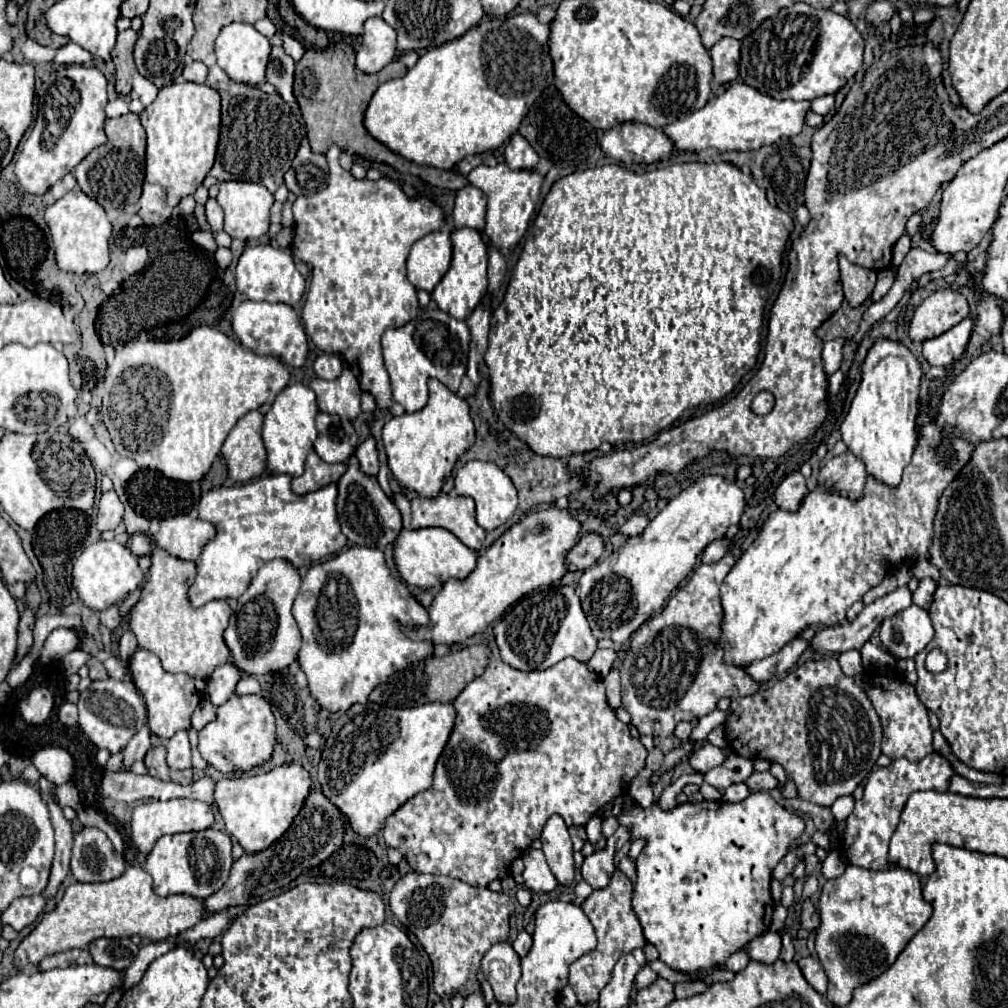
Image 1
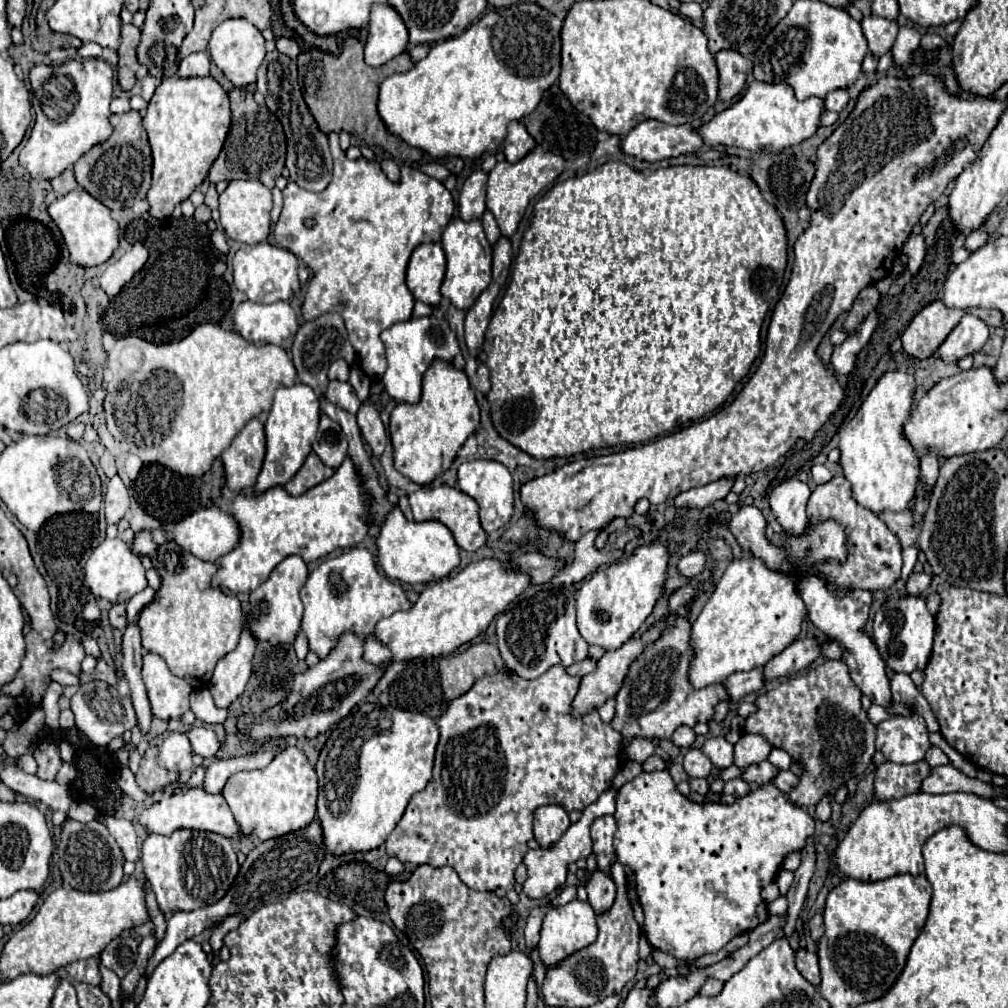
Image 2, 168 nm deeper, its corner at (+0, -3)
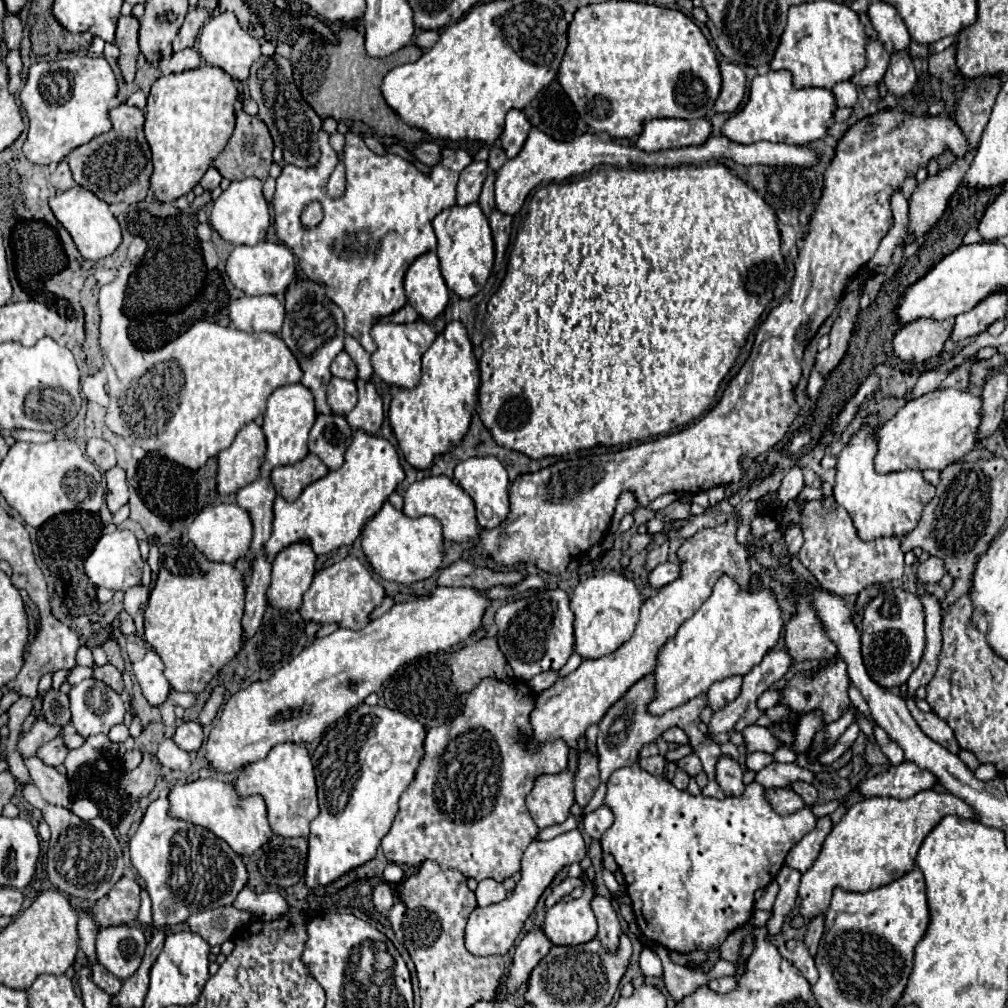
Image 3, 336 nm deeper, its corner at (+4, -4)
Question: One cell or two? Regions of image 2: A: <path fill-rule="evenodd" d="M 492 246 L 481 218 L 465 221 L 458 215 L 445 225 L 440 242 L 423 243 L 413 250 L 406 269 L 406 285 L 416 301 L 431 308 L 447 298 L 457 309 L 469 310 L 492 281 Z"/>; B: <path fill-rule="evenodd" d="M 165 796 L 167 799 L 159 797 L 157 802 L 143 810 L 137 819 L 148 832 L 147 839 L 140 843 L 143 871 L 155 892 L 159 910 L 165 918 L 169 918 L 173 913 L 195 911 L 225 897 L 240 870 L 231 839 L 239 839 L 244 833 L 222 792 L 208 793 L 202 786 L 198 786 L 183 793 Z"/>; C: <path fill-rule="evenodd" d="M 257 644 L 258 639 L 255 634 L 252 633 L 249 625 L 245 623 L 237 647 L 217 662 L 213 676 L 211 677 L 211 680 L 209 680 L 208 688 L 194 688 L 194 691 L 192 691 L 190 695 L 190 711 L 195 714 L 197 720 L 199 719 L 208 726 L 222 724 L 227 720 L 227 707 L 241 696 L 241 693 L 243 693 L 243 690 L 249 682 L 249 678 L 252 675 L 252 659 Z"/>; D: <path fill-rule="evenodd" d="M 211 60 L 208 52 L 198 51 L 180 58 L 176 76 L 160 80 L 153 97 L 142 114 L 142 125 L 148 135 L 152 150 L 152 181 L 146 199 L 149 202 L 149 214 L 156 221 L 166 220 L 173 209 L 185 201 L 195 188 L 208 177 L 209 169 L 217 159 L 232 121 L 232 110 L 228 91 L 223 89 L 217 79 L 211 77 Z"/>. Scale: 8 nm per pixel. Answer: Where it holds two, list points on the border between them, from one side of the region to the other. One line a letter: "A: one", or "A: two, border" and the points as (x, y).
A: two, border (440, 241), (445, 257), (445, 271), (439, 288), (442, 297)
B: two, border (148, 833), (168, 834), (176, 828), (193, 828), (216, 832), (230, 839)
C: two, border (208, 688), (214, 703), (219, 707), (226, 708)
D: two, border (209, 75), (192, 76), (176, 76)

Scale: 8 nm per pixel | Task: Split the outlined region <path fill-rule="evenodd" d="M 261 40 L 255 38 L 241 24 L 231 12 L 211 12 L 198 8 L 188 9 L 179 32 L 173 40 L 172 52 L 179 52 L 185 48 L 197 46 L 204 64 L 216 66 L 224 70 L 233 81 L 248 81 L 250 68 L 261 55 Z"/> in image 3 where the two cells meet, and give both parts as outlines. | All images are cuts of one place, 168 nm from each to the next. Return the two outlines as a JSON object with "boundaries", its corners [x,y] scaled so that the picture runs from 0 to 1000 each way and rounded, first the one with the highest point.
{"boundaries":[[[[187,9],[186,17],[172,40],[171,52],[178,52],[184,48],[195,46],[195,39],[198,36],[200,27],[212,14],[213,12],[204,9]]],[[[214,12],[199,29],[195,39],[196,52],[202,63],[214,65],[222,69],[231,80],[246,80],[248,67],[259,55],[259,40],[253,38],[239,24],[229,12]]]]}

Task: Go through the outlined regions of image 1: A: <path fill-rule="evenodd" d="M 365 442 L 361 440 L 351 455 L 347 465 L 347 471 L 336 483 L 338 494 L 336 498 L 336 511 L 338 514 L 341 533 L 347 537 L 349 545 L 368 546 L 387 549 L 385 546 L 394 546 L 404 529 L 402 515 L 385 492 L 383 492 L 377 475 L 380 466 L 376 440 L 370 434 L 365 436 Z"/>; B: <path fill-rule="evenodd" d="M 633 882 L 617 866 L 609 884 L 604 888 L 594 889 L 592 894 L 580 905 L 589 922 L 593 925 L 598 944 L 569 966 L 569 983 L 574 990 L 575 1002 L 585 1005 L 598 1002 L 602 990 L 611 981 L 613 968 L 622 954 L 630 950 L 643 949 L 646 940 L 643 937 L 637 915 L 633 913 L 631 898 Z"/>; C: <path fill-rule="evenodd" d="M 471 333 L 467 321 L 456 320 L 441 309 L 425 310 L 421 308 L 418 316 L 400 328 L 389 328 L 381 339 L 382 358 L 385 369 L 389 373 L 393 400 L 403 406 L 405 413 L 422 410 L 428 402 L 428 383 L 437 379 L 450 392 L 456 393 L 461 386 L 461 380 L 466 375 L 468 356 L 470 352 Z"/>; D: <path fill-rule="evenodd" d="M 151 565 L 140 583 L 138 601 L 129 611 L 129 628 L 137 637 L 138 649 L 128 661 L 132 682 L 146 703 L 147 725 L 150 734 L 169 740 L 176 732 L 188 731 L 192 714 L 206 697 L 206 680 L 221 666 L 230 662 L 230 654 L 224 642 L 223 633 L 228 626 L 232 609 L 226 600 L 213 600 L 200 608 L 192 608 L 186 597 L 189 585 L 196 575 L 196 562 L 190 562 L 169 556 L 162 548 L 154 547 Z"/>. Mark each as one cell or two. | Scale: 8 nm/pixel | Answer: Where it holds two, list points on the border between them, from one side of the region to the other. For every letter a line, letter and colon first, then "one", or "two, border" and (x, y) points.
A: two, border (354, 455), (357, 467), (367, 476), (375, 478)
B: one
C: one
D: two, border (138, 649), (152, 651), (158, 657), (160, 664), (169, 672), (187, 673), (205, 680)

